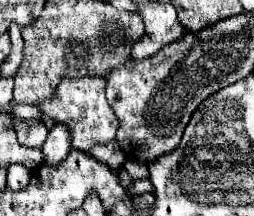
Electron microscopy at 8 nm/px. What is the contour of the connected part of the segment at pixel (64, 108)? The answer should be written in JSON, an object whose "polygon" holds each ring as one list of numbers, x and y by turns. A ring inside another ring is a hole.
{"polygon":[[81,77,81,79,63,79,57,87,57,95,53,101,39,105,41,111,53,119,55,123,65,123,71,129,73,149,81,149,87,153,97,143,115,141,115,133,119,129,119,121,105,99,105,79,103,77]]}

